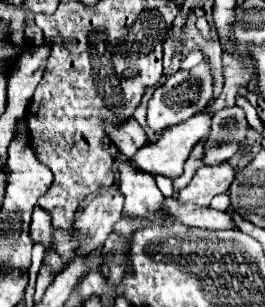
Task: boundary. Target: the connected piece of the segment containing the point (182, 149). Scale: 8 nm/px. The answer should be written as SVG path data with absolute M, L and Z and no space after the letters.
M208 109L192 115L190 119L170 125L166 127L166 131L160 135L158 141L144 145L142 149L138 149L138 153L132 157L132 165L140 167L142 171L148 171L152 175L166 175L166 177L176 177L182 173L182 165L186 163L186 159L190 157L194 145L210 131L210 121L212 121L212 113Z

